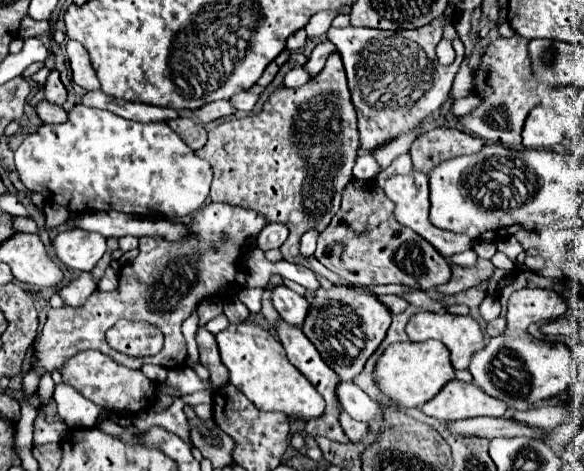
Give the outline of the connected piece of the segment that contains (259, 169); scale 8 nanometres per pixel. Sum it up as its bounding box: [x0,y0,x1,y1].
[197,54,359,286]

